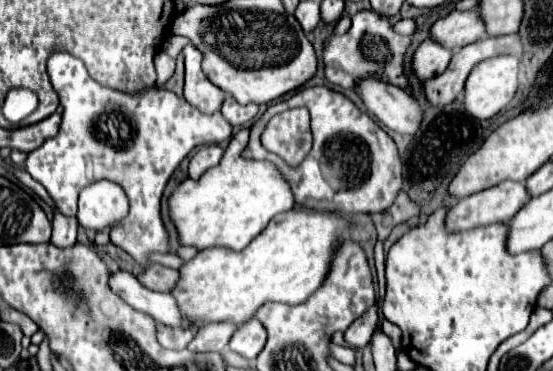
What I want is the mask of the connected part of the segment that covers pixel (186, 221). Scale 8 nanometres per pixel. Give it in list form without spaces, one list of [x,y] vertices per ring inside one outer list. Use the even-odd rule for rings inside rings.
[[[244,126],[232,136],[218,166],[206,170],[200,180],[186,178],[168,198],[170,218],[178,230],[180,246],[194,246],[198,250],[220,246],[238,252],[246,248],[276,214],[294,206],[290,186],[274,164],[240,156],[246,144],[248,128]]]

